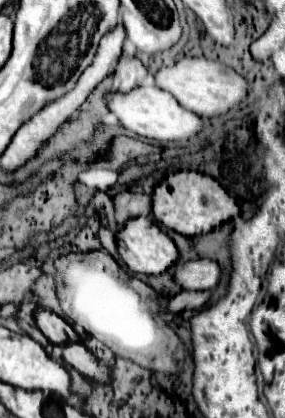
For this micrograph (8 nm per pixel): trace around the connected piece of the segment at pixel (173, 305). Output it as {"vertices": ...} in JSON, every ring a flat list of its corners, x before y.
{"vertices":[[182,290,168,302,170,312,184,312,184,310,200,310,210,300,210,292,188,292]]}

